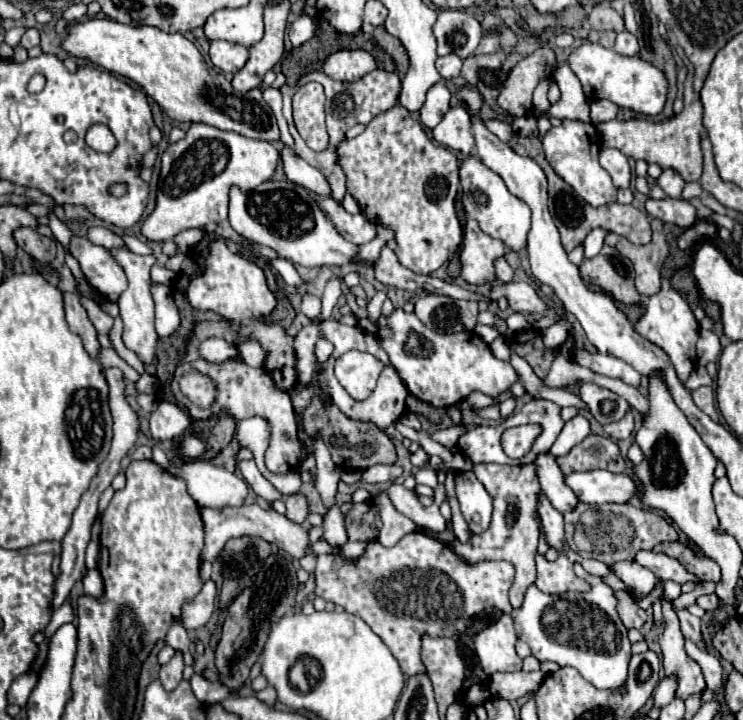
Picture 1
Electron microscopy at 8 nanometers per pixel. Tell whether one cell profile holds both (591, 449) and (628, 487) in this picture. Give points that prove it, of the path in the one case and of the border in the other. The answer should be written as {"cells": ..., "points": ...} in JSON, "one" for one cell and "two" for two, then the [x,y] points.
{"cells":"two","points":[[565,475],[579,471],[590,471],[599,469],[609,470],[613,473],[624,473]]}

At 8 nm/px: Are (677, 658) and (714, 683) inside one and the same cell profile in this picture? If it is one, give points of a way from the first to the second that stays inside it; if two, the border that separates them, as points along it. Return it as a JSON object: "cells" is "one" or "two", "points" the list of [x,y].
{"cells":"two","points":[[685,637],[684,648],[700,666],[706,686],[713,693]]}

